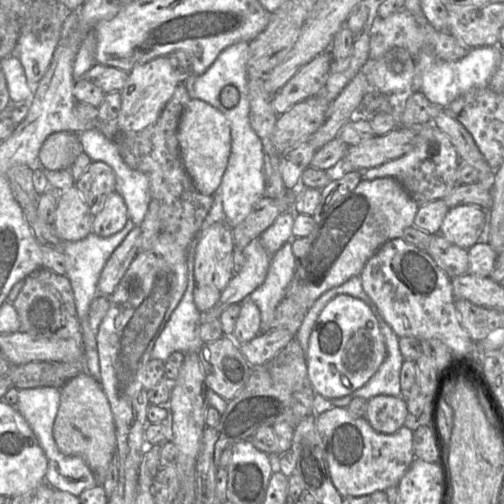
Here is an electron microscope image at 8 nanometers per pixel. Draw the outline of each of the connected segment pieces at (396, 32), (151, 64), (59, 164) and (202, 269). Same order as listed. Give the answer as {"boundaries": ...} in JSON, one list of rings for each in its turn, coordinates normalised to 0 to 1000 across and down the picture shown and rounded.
{"boundaries":[[[[798,20],[766,36],[748,34],[734,60],[732,117],[756,115],[780,93],[804,95],[819,113],[821,125],[837,99],[853,99],[865,113],[885,121],[907,121],[923,113],[931,95],[887,62],[873,62],[853,46],[831,48],[808,20]]],[[[333,111],[312,113],[260,139],[248,171],[236,183],[240,216],[230,236],[234,258],[274,262],[306,246],[351,171],[365,165],[373,151],[375,143],[363,143],[349,135]]],[[[119,260],[97,268],[79,294],[75,321],[95,337],[139,335],[165,302],[155,266]]],[[[431,440],[407,454],[387,494],[385,552],[393,567],[427,567],[438,579],[464,548],[460,452]]]]}

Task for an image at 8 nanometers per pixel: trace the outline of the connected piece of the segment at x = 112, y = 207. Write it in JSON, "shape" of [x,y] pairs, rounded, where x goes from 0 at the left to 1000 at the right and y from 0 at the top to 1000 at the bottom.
{"shape":[[[226,379],[212,389],[204,413],[187,427],[183,458],[200,470],[220,468],[246,452],[254,433],[242,387]]]}

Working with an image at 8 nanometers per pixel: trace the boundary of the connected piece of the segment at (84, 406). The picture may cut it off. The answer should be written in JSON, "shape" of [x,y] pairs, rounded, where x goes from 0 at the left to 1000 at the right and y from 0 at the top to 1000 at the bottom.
{"shape":[[[175,740],[153,744],[119,770],[119,804],[105,863],[117,895],[165,909],[202,960],[232,891],[228,841],[210,782],[198,760]]]}

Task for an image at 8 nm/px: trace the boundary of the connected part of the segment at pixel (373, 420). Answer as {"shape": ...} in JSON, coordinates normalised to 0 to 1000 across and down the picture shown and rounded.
{"shape":[[[750,784],[730,794],[724,831],[758,861],[780,861],[802,845],[812,815],[808,794],[798,786]]]}

